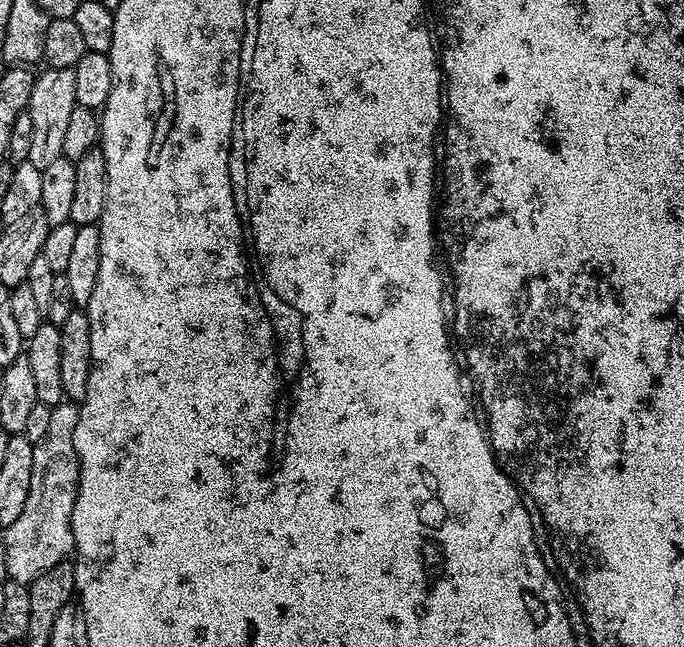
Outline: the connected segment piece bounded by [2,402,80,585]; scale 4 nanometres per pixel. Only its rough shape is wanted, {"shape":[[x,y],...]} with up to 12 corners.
{"shape":[[75,403],[34,444],[26,507],[2,532],[9,580],[73,555]]}

